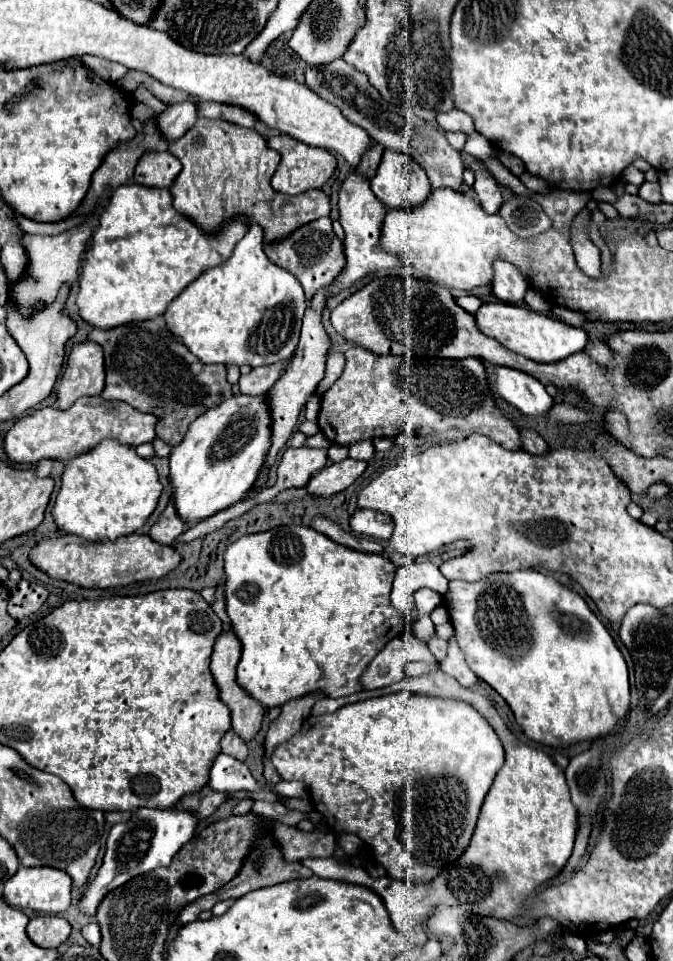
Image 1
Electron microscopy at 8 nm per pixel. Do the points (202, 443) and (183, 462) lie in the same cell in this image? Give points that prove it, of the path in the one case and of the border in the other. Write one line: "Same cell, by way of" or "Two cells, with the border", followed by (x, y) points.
Same cell, by way of (194, 452), (188, 456)

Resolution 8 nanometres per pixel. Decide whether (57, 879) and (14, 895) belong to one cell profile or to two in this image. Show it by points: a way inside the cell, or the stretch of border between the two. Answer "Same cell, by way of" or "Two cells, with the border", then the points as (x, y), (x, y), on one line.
Same cell, by way of (13, 888)

